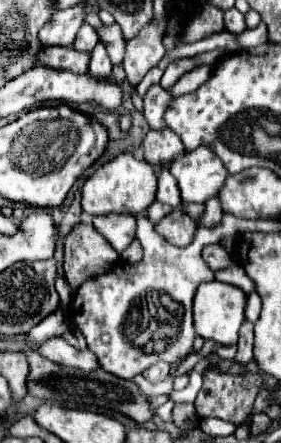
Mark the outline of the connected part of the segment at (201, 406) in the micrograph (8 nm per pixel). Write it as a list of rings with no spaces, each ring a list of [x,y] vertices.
[[[210,368],[204,372],[202,390],[198,392],[198,396],[194,400],[196,418],[198,420],[220,418],[220,420],[228,420],[228,422],[240,426],[242,422],[246,422],[252,416],[252,404],[254,404],[257,393],[263,388],[264,383],[258,374],[232,376],[232,374],[224,374],[224,372]]]

